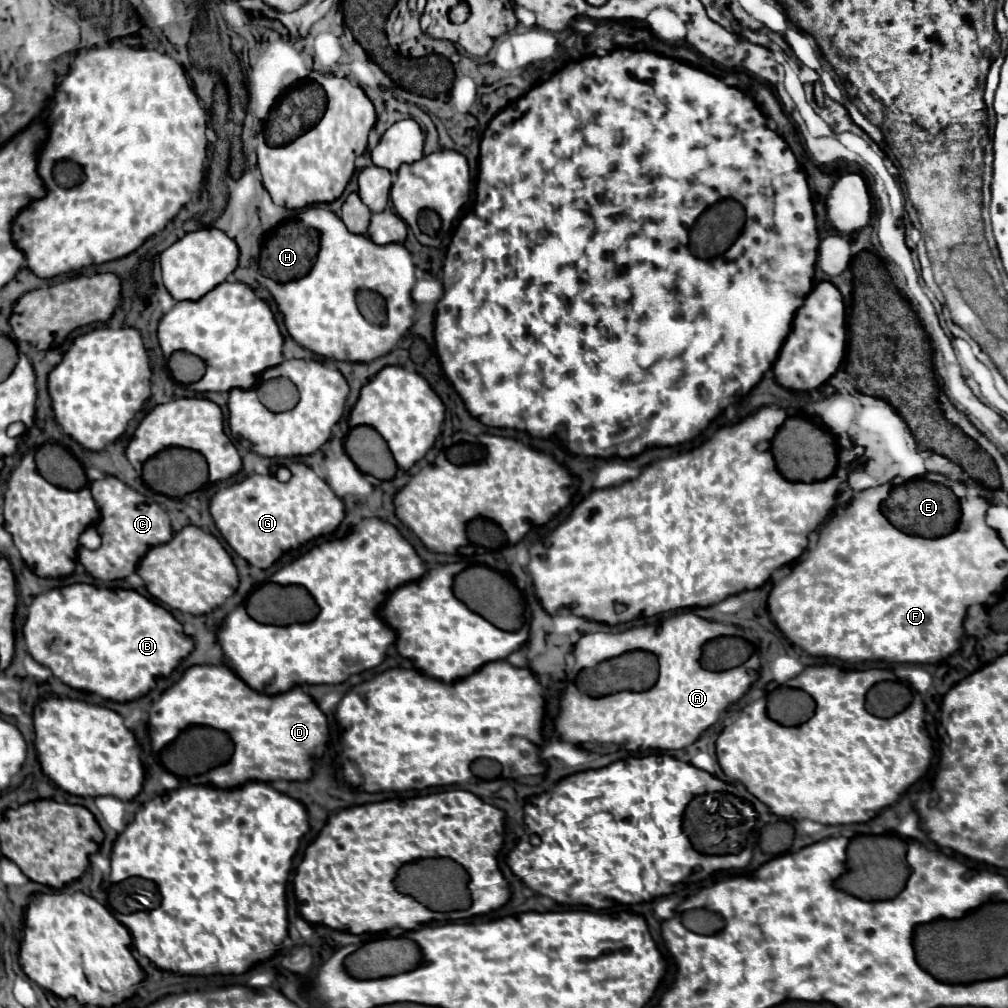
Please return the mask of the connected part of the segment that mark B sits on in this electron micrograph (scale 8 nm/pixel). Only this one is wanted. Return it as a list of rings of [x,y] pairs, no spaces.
[[[74,583],[38,595],[28,607],[24,639],[30,655],[40,665],[46,665],[62,683],[72,689],[96,693],[110,701],[140,699],[156,687],[158,679],[168,677],[194,649],[194,641],[182,631],[182,623],[152,599],[132,589],[98,589],[84,583]]]

